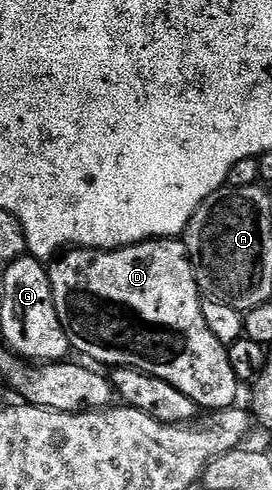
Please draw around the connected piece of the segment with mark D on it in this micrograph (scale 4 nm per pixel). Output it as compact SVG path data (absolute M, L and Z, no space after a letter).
M160 237L156 241L141 241L138 245L109 251L71 248L48 270L55 307L75 354L83 353L91 357L86 358L91 362L99 361L94 362L99 366L125 367L151 373L156 379L164 379L164 383L172 383L176 391L188 395L188 399L195 401L202 411L232 409L239 404L240 382L232 371L227 346L212 335L208 323L204 321L204 294L198 288L185 240Z

